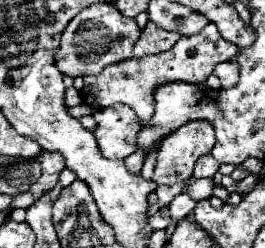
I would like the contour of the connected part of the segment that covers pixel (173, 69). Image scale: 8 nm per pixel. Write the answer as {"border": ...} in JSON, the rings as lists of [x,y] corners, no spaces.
{"border":[[[210,23],[202,33],[180,37],[178,43],[162,53],[162,55],[146,55],[146,57],[130,57],[126,61],[104,67],[100,75],[84,75],[82,97],[92,107],[104,107],[114,103],[130,105],[142,123],[148,123],[154,111],[154,89],[162,81],[186,81],[186,83],[204,83],[208,75],[214,71],[218,63],[228,61],[238,53],[238,47],[230,41],[224,41],[218,33],[216,25]]]}

